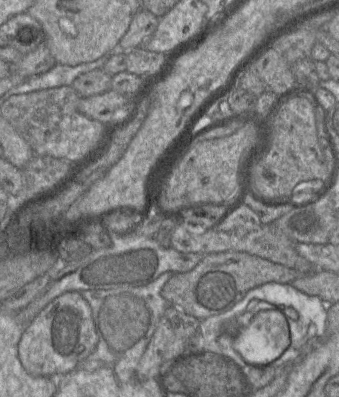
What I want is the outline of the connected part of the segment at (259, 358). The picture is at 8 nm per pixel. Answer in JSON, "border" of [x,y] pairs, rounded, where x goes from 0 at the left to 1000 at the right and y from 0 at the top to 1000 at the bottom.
{"border":[[[820,778],[758,788],[687,859],[690,882],[740,919],[794,919],[855,872],[844,796]]]}

